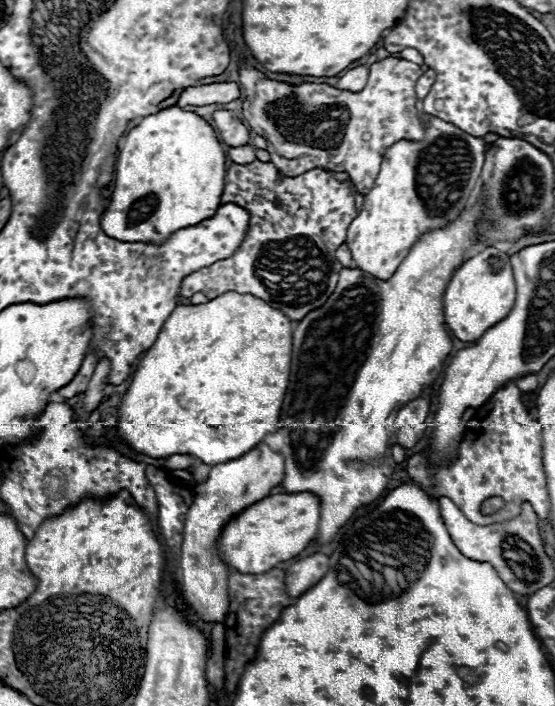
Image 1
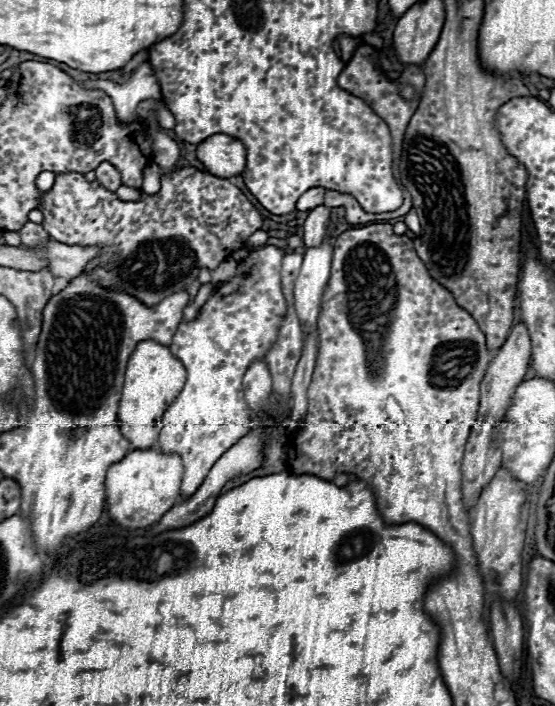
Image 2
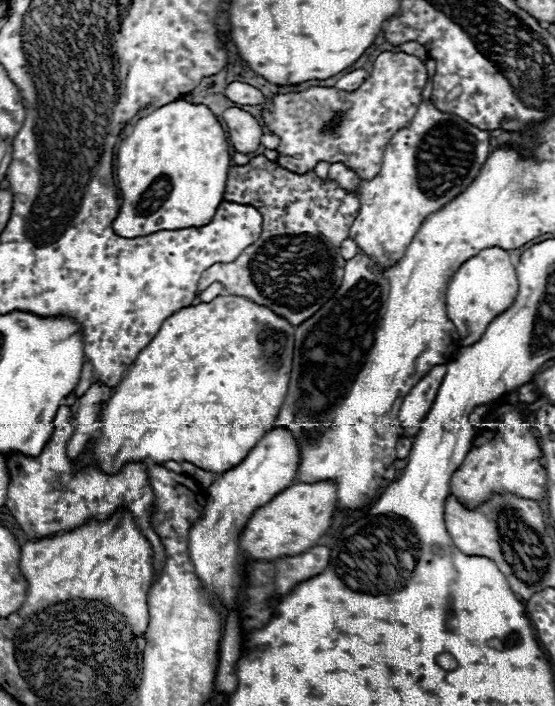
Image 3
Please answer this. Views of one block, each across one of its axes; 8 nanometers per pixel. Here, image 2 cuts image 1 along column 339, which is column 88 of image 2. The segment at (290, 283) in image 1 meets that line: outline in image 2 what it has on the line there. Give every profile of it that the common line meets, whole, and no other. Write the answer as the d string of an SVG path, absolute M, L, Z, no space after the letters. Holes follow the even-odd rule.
M192 166L176 168L170 176L162 174L160 190L156 194L142 192L138 200L120 200L114 192L102 188L98 180L88 182L84 174L58 174L54 186L40 198L38 210L44 214L42 226L52 240L68 246L104 248L104 252L84 268L92 280L100 280L102 288L128 292L146 306L160 304L170 292L188 290L198 280L200 268L214 270L226 256L244 248L246 240L262 228L260 212L234 184Z

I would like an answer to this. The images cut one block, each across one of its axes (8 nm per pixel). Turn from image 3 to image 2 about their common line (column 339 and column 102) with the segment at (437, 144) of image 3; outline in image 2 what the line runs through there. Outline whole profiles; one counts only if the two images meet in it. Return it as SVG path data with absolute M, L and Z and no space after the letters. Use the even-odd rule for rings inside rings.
M102 162L102 164L96 168L96 178L98 178L98 182L100 182L104 188L108 188L108 190L112 190L112 192L116 192L116 188L120 186L120 174L118 174L118 170L116 170L112 164L108 164L108 162Z

